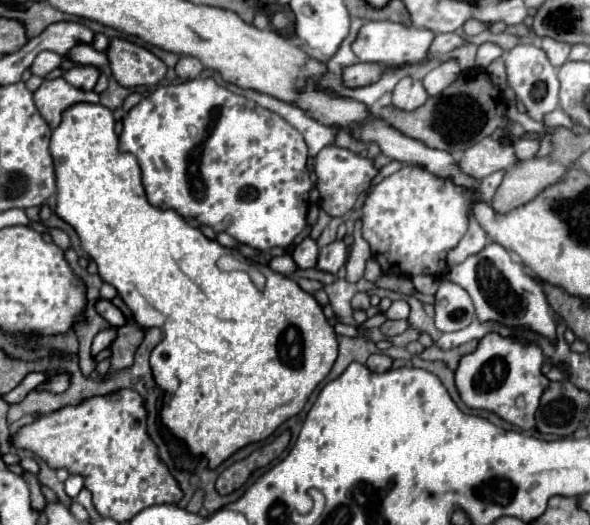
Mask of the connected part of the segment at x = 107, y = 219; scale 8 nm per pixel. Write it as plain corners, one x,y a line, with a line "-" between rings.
78,102
70,108
66,108
62,112
62,122
58,128
52,130
52,138
50,138
50,154
54,164
54,172
56,172
56,192
58,192
58,204
56,204
56,214
68,222
82,244
82,250
90,254
90,258
98,264
98,274
102,276
104,282
112,284
120,298
126,302
126,306
132,310
134,320
142,326
142,328
162,328
164,330
164,340
152,350
150,356
150,366
154,372
154,380
156,384
166,392
166,400
160,412
162,422
172,430
174,436
178,436
180,440
184,440
190,448
192,454
202,454
210,460
210,468
216,468
218,464
222,464
228,456
232,456
236,450
244,448
246,444
258,442
268,438
284,420
288,420
290,416
298,414
306,400
310,398
310,394
314,392
314,388
328,376
336,356
338,356
338,342
336,342
336,332
334,328
328,324
326,316
322,314
320,304
316,302
316,298
312,294
306,294
292,278
282,276
274,270
270,270
268,266
262,266
262,274
266,276
266,288
264,292
260,292
250,276
246,272
222,272
216,266
216,260
224,254
234,254
236,258
244,260
242,254
238,250
226,250
224,246
220,246
216,240
208,240
198,228
188,226
188,222
176,214
174,210
160,210
156,206
152,206
146,200
144,188
142,188
142,174
140,174
140,166
136,162
136,158
132,154
124,154
118,150
118,136
114,132
114,116
112,110
108,110
102,104
88,104
88,102

